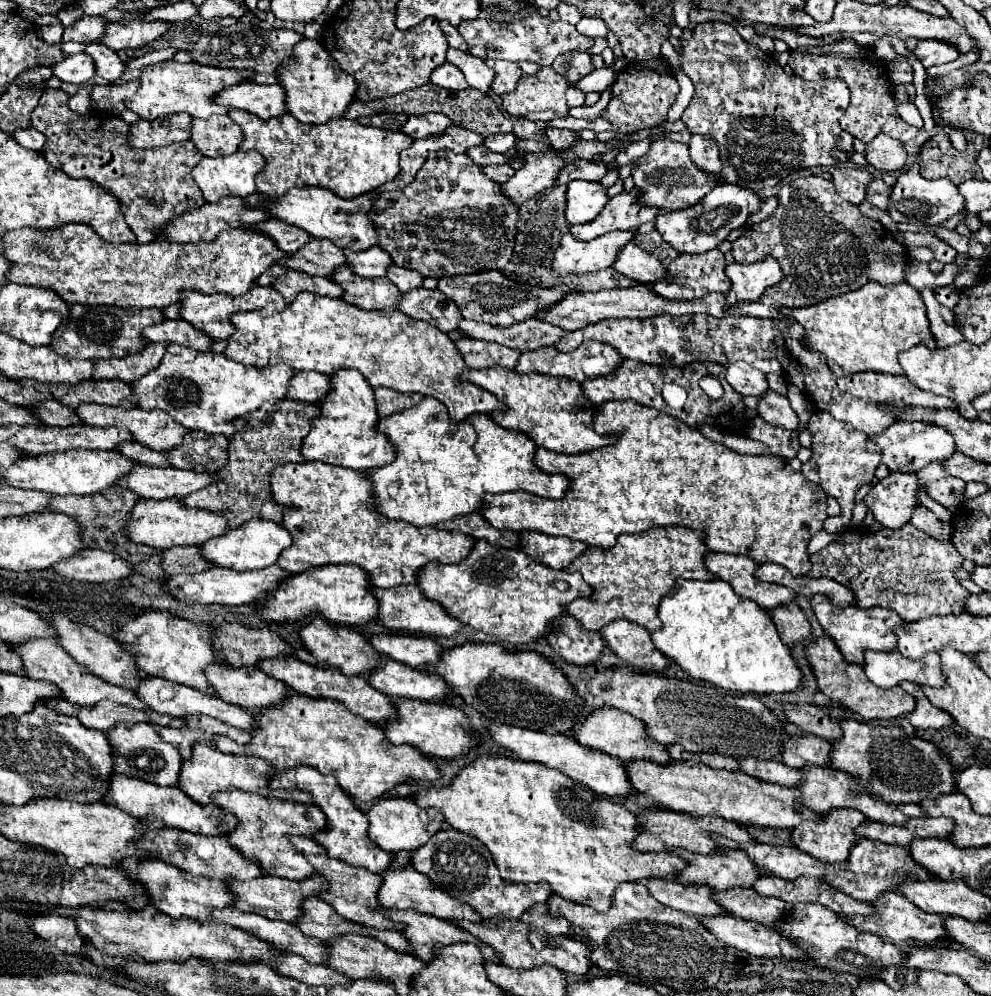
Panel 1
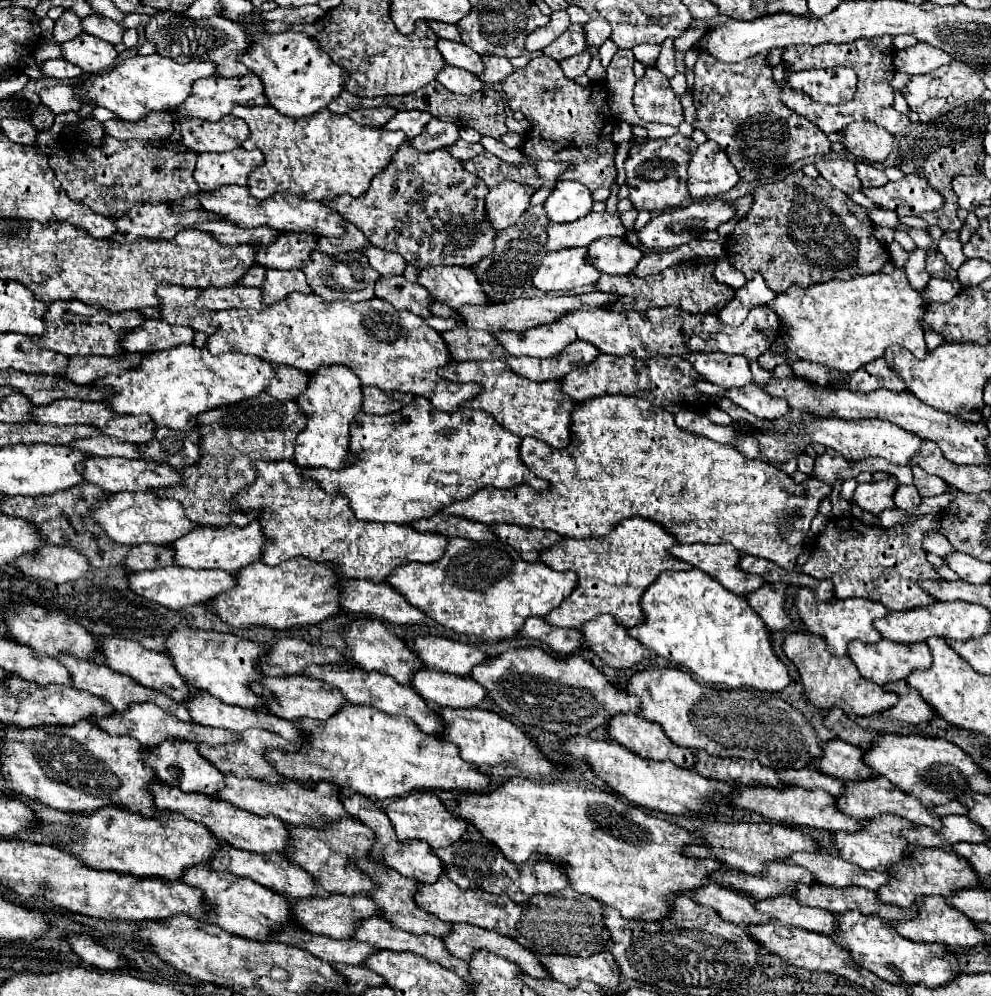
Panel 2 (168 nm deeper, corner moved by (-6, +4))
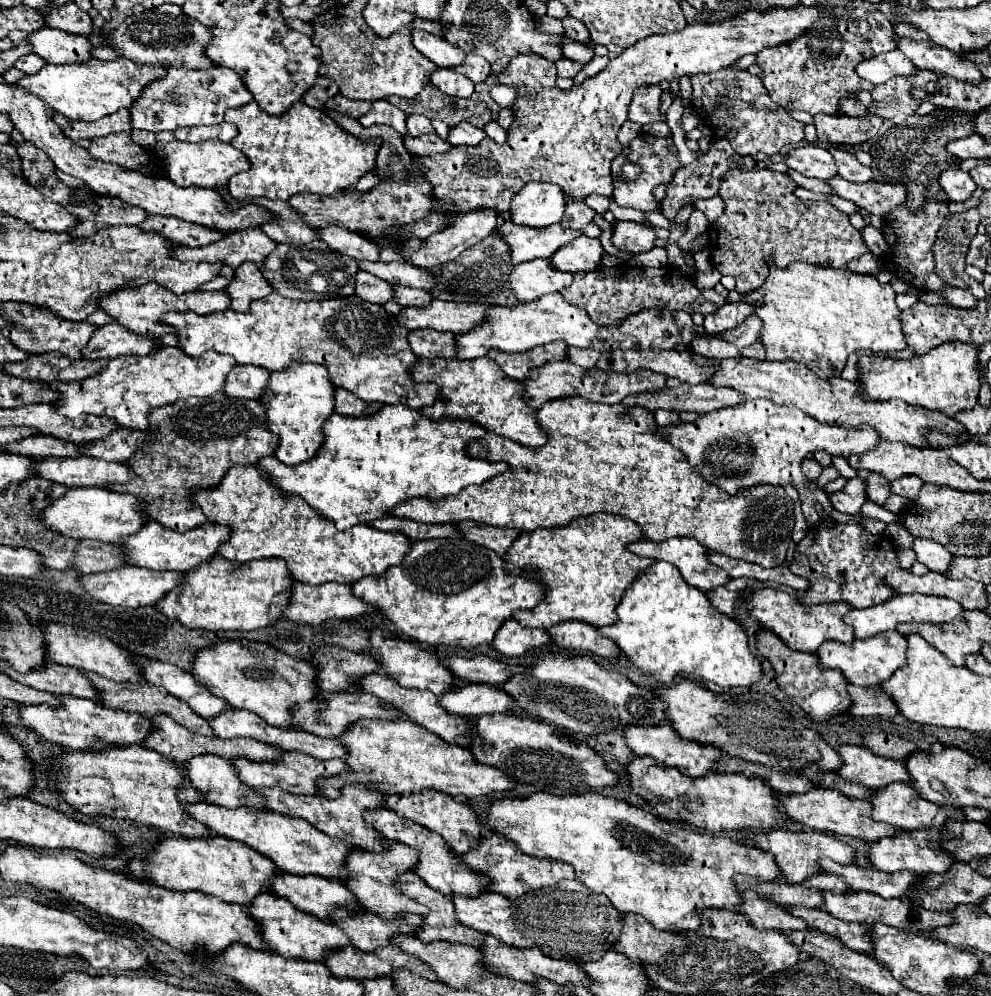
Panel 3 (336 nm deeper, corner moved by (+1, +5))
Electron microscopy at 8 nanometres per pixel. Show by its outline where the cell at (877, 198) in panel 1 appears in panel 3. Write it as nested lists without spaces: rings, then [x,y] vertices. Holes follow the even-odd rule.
[[[830,148],[830,154],[834,156],[834,162],[838,166],[838,174],[848,182],[868,182],[872,180],[872,170],[856,160],[854,154],[842,148]]]

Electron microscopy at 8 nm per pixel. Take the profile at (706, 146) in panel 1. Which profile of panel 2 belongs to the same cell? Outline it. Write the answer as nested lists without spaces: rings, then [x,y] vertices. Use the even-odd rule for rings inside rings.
[[[705,141],[697,147],[689,163],[689,195],[695,201],[719,197],[721,193],[727,193],[737,181],[739,175],[735,167],[715,141]]]

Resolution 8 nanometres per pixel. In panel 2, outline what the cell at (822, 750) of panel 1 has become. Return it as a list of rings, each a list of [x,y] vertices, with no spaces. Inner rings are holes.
[[[831,739],[823,743],[823,757],[815,759],[813,763],[821,767],[825,775],[837,777],[837,779],[851,779],[861,781],[869,779],[873,773],[869,767],[865,767],[861,759],[861,749],[855,745],[849,745],[841,739]]]

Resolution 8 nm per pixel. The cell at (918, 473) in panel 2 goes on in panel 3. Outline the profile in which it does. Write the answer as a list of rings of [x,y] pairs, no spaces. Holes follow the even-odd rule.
[[[906,476],[906,478],[898,478],[898,482],[890,482],[890,490],[896,496],[902,496],[906,500],[914,500],[914,498],[918,498],[922,484],[924,482],[920,478]]]

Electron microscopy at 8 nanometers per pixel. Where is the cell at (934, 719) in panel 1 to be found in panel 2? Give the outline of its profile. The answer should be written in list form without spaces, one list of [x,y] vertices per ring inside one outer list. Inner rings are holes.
[[[905,679],[901,681],[893,681],[893,683],[887,683],[885,685],[889,691],[895,691],[899,693],[899,703],[887,711],[889,717],[895,717],[895,719],[901,719],[905,723],[925,723],[925,721],[931,721],[937,713],[933,711],[933,707],[919,695],[919,691],[913,691],[913,687],[909,687],[905,683]]]

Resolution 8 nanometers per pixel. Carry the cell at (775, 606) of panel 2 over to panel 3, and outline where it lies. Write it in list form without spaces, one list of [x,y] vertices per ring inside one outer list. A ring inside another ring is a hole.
[[[718,586],[710,592],[706,592],[706,596],[708,596],[710,604],[726,616],[732,616],[732,612],[736,610],[736,592],[728,592],[726,586]]]

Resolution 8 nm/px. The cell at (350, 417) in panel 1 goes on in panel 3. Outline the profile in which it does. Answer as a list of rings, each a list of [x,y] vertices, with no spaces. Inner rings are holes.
[[[302,362],[302,364],[286,366],[280,372],[270,372],[268,386],[264,394],[258,398],[258,402],[266,408],[266,426],[270,428],[272,434],[278,436],[278,448],[274,456],[288,466],[314,458],[314,454],[318,452],[318,446],[322,446],[322,422],[330,416],[330,412],[334,412],[334,388],[330,386],[330,380],[326,378],[326,368]]]

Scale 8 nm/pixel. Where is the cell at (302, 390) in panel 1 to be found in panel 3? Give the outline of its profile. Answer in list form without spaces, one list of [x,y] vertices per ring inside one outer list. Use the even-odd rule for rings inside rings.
[[[234,366],[224,384],[224,394],[232,398],[258,398],[266,388],[268,370],[258,370],[258,366]]]

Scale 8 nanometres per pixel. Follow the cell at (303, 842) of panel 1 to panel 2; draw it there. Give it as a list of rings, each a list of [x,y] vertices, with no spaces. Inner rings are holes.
[[[358,859],[353,861],[365,875],[369,875],[375,883],[375,887],[369,891],[369,899],[381,909],[379,911],[379,917],[389,921],[391,925],[399,927],[399,929],[405,929],[409,933],[415,933],[415,935],[423,935],[423,933],[429,933],[429,935],[435,935],[435,937],[443,937],[445,931],[449,931],[449,923],[443,923],[439,921],[435,915],[419,909],[413,901],[413,895],[417,891],[417,881],[413,879],[407,879],[403,875],[399,875],[397,871],[385,867],[385,865],[379,865],[375,861],[369,861],[369,859]]]

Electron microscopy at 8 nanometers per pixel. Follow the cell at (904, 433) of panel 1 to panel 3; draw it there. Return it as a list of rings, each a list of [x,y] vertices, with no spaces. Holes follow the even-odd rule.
[[[746,400],[736,406],[726,406],[702,414],[696,422],[656,428],[656,432],[686,456],[692,470],[696,470],[706,482],[722,488],[728,494],[736,494],[740,488],[752,488],[758,484],[792,484],[800,494],[802,512],[812,526],[820,524],[814,504],[820,502],[824,506],[828,498],[816,483],[806,479],[800,470],[804,456],[816,450],[824,450],[834,456],[864,454],[866,450],[872,450],[880,440],[878,434],[870,430],[870,426],[846,430],[842,426],[816,422],[814,418],[790,406],[778,406],[772,402],[758,400]]]

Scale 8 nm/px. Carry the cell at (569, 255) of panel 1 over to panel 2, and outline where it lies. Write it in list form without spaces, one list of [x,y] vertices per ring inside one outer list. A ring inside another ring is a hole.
[[[565,247],[551,251],[533,275],[533,285],[541,291],[571,291],[583,285],[595,285],[601,271],[589,263],[587,247]]]

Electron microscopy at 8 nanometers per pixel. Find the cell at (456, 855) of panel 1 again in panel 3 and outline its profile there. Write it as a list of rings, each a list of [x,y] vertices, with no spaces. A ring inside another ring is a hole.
[[[492,834],[490,838],[484,838],[478,844],[478,848],[470,850],[470,854],[466,854],[466,856],[460,856],[460,860],[466,862],[470,868],[474,868],[474,872],[486,874],[492,880],[488,890],[506,894],[506,898],[518,898],[518,896],[526,894],[530,890],[538,890],[542,886],[558,884],[560,880],[572,880],[574,878],[574,868],[570,864],[530,858],[512,840],[506,840],[504,836],[498,836],[498,834]],[[492,846],[500,846],[500,852],[492,852]]]

